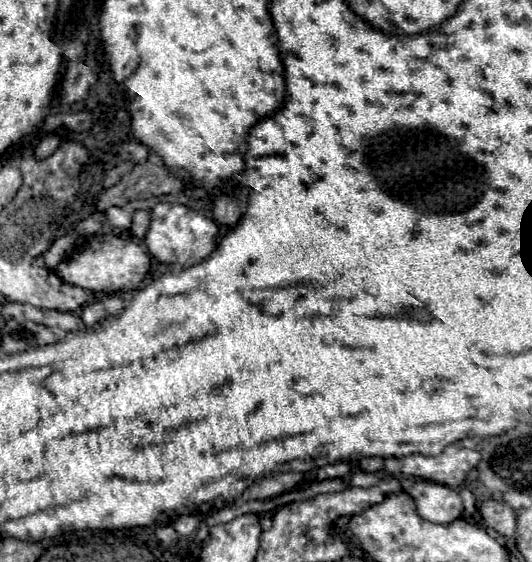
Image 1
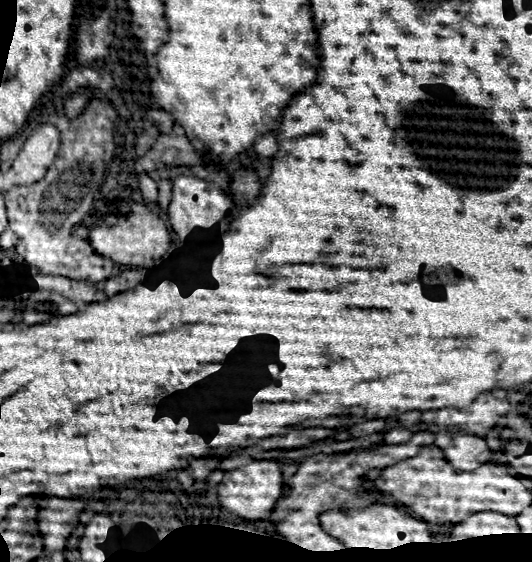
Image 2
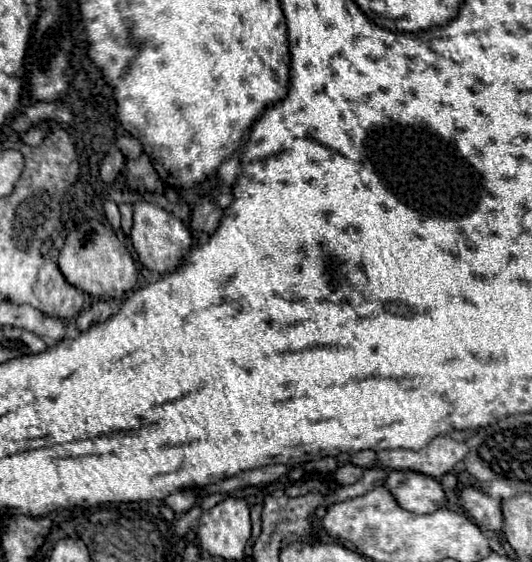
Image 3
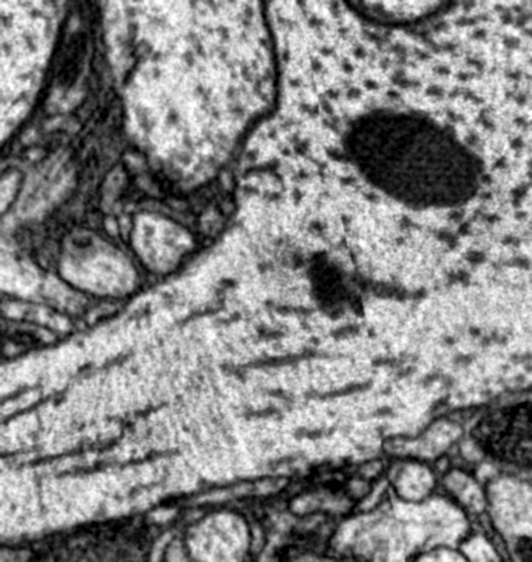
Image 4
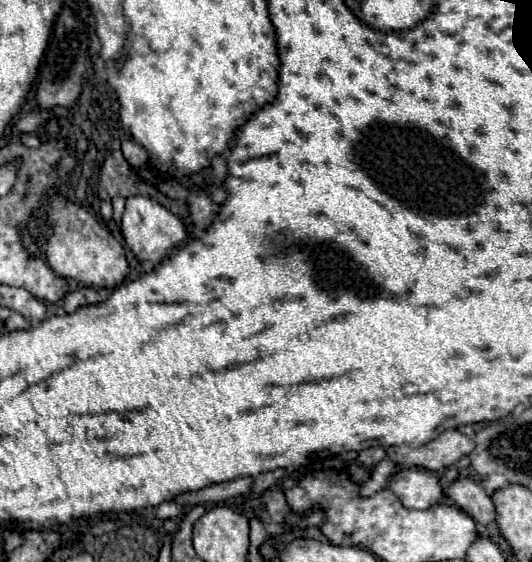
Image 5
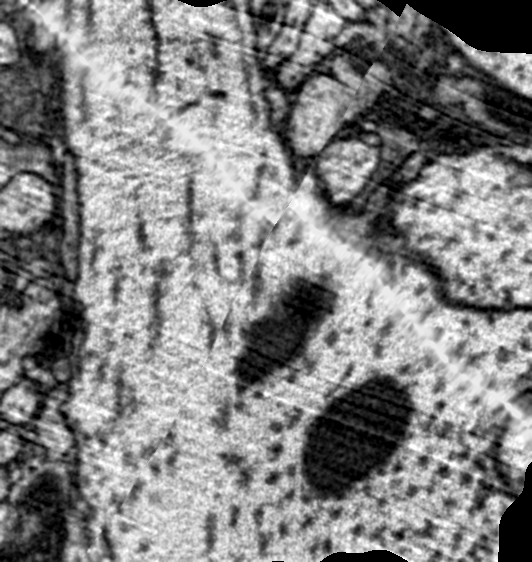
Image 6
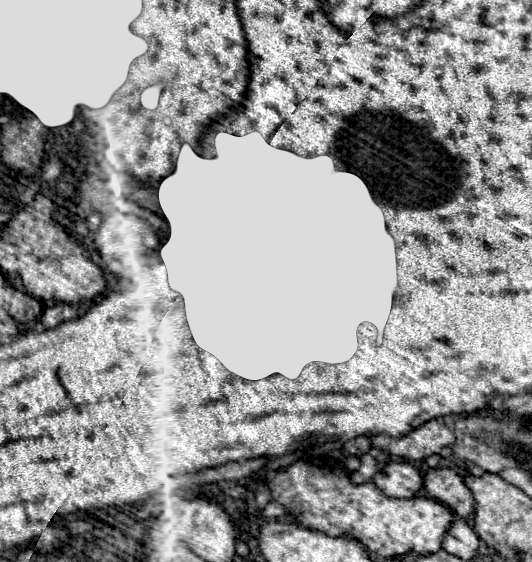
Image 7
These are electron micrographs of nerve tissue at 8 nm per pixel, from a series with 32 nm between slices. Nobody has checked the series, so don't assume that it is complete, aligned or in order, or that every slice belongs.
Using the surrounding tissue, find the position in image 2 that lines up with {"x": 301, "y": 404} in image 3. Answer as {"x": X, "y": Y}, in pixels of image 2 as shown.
{"x": 339, "y": 367}

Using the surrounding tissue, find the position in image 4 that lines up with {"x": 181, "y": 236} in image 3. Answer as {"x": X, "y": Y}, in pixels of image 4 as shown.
{"x": 186, "y": 242}

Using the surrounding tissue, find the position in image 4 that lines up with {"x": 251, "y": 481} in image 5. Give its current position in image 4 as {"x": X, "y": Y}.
{"x": 251, "y": 488}

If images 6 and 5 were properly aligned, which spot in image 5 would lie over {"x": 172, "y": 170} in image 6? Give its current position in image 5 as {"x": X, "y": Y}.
{"x": 168, "y": 396}

